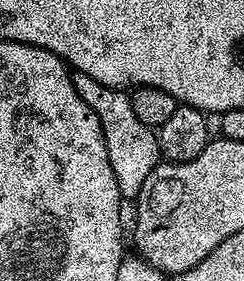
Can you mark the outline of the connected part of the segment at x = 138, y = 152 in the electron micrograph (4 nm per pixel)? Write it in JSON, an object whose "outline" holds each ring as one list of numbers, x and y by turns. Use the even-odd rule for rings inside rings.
{"outline":[[80,71,74,72,73,78,81,101,85,101,85,105,97,113,97,121,101,121,101,133,105,137,105,149,109,149,109,165,113,165,113,177,122,180,125,175,123,167,136,167,144,176,153,173,161,162,159,136,152,127,143,124,133,114,130,94,118,87,101,85,101,81,93,81,93,77]]}

